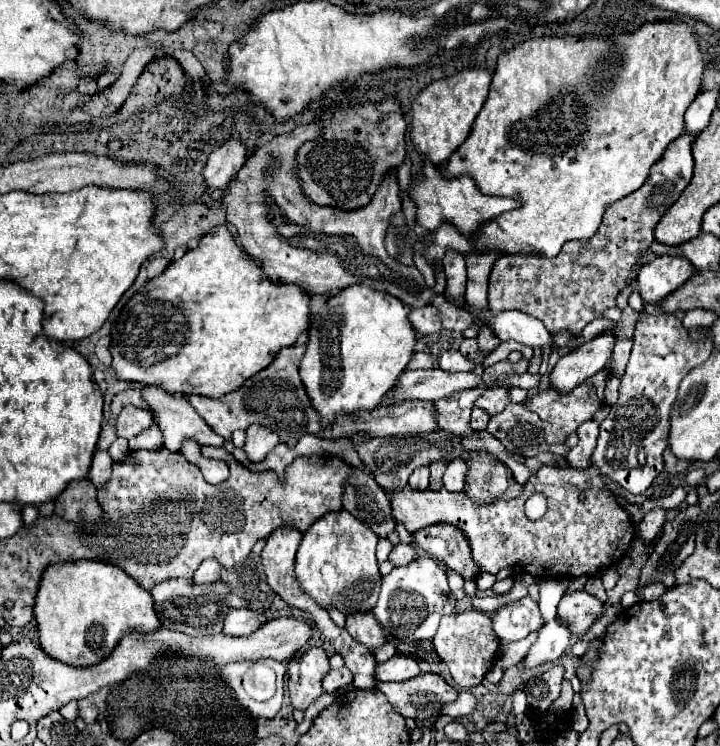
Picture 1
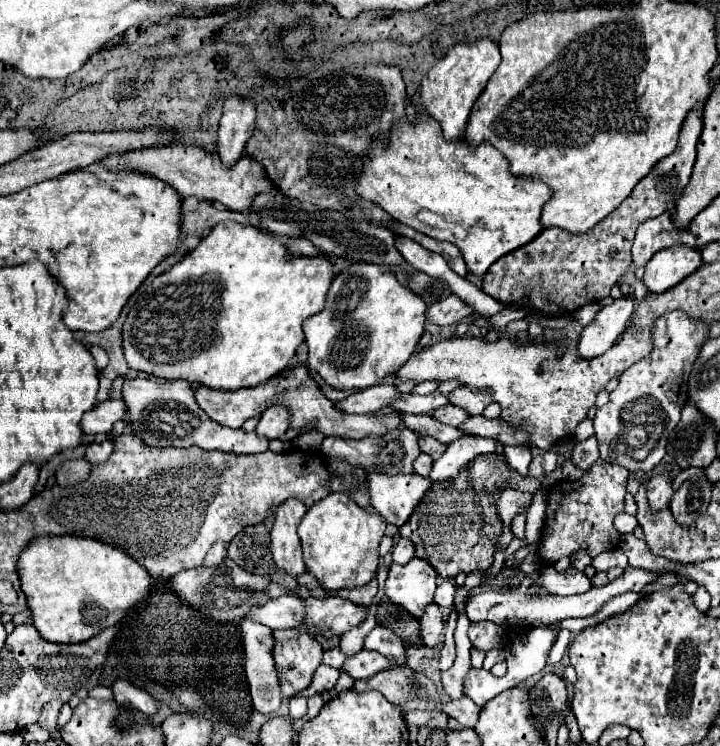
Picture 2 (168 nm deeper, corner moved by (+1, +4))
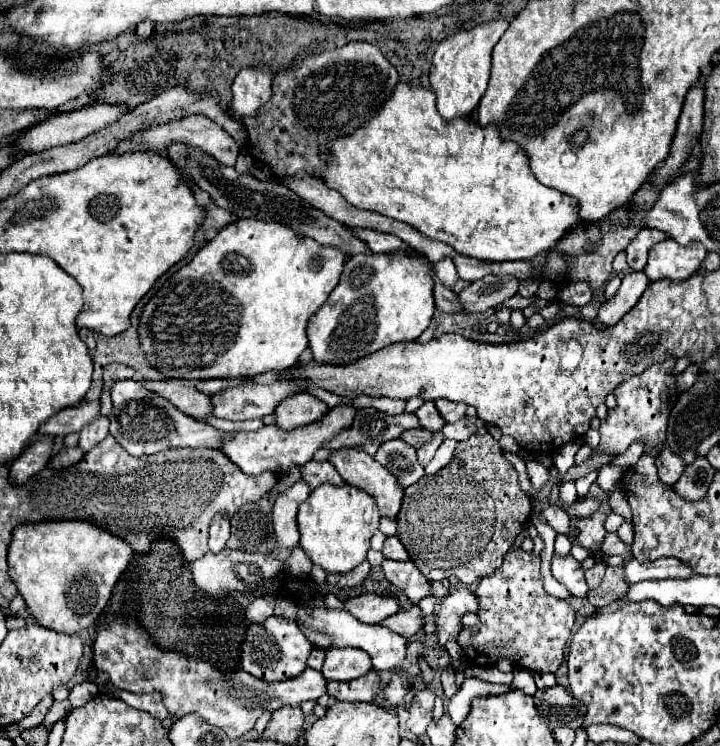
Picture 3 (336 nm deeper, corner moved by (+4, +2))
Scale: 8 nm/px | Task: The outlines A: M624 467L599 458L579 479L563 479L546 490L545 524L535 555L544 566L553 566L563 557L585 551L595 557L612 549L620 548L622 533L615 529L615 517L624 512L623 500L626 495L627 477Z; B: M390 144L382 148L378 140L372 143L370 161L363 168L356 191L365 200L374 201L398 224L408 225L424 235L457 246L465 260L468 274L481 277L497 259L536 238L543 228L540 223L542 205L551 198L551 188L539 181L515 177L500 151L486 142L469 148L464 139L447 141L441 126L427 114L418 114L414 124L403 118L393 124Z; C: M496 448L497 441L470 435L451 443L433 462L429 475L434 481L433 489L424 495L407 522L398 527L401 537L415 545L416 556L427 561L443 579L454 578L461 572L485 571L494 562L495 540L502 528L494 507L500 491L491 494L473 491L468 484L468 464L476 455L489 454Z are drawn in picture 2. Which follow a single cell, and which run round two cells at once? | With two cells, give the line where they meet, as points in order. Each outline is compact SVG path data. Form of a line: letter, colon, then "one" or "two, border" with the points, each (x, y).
A: one
B: one
C: two, border (467, 468), (465, 467), (453, 479), (434, 482)

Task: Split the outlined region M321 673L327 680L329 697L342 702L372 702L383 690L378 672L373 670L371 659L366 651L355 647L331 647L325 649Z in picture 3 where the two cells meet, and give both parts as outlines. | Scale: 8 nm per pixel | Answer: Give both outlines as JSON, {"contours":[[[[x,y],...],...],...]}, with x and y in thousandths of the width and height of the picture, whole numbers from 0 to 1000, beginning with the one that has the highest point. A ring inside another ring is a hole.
{"contours":[[[[493,867],[451,870],[446,902],[454,913],[485,914],[518,898],[508,873]]],[[[521,898],[511,899],[497,910],[485,914],[454,913],[457,934],[475,941],[517,941],[532,925],[528,908]]]]}

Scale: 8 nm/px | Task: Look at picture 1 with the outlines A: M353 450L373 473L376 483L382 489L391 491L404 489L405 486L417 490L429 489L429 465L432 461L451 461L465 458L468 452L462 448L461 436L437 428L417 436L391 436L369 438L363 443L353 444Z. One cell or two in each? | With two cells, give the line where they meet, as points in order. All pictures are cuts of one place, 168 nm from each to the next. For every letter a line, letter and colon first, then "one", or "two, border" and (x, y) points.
A: two, border (428, 466), (418, 466), (409, 475), (406, 481), (407, 485)

